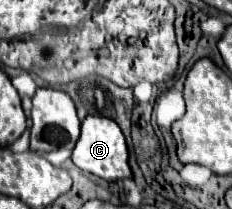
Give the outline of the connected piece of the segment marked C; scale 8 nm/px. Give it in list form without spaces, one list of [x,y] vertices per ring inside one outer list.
[[[87,116],[85,120],[81,120],[81,136],[73,148],[71,158],[73,158],[77,168],[81,168],[83,172],[91,172],[91,174],[95,174],[107,182],[131,178],[131,168],[127,162],[127,158],[129,158],[127,144],[125,144],[121,128],[111,118]]]

